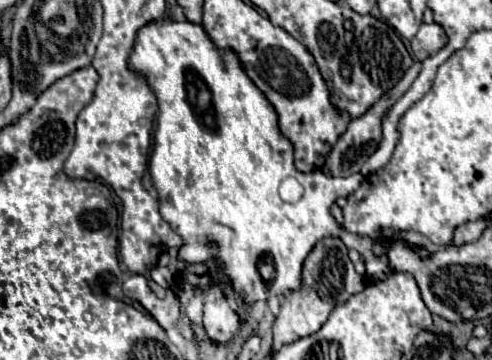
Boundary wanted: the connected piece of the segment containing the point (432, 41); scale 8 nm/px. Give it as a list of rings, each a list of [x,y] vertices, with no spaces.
[[[422,24],[418,34],[410,40],[412,52],[418,60],[426,60],[428,56],[434,56],[440,48],[444,48],[448,42],[444,30],[438,24]]]

